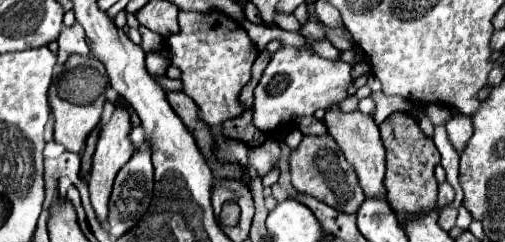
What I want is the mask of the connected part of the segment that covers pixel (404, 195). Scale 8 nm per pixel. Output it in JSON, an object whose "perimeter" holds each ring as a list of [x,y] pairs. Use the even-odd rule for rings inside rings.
{"perimeter":[[[394,112],[380,124],[380,136],[386,148],[386,176],[384,188],[390,208],[394,210],[400,226],[406,222],[402,216],[420,216],[428,214],[436,208],[438,182],[434,178],[434,166],[440,162],[440,154],[432,142],[432,138],[422,136],[418,122],[406,112]]]}

